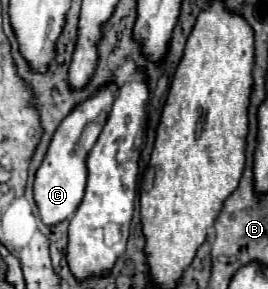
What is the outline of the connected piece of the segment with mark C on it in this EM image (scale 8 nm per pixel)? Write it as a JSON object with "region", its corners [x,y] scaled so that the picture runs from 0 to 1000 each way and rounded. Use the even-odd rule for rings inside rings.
{"region":[[[429,284],[369,298],[347,332],[280,360],[272,381],[250,394],[250,408],[220,429],[220,443],[190,484],[190,505],[175,519],[175,540],[168,540],[153,581],[138,588],[131,644],[123,644],[131,699],[146,720],[153,761],[168,775],[213,775],[228,761],[265,754],[280,740],[295,699],[310,692],[317,630],[325,630],[317,547],[325,547],[332,519],[347,512],[347,498],[362,491],[362,478],[399,422],[422,346],[437,332],[437,304],[444,298]]]}

